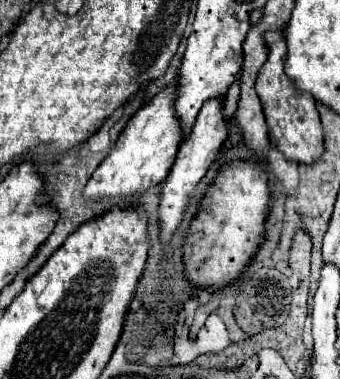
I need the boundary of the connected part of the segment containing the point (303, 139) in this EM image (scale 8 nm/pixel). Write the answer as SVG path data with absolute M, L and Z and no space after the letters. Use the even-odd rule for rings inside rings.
M266 31L264 41L268 47L268 59L262 65L258 79L256 79L256 93L262 101L266 123L270 135L278 143L278 151L284 153L286 159L298 163L312 163L322 155L322 125L316 109L316 101L310 93L300 91L292 79L284 73L284 59L286 59L286 39L284 31Z

